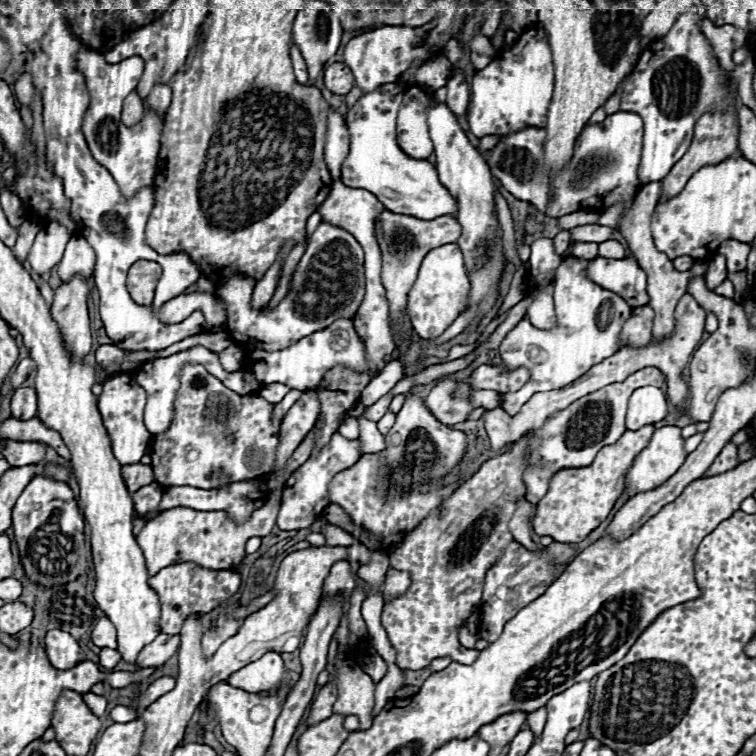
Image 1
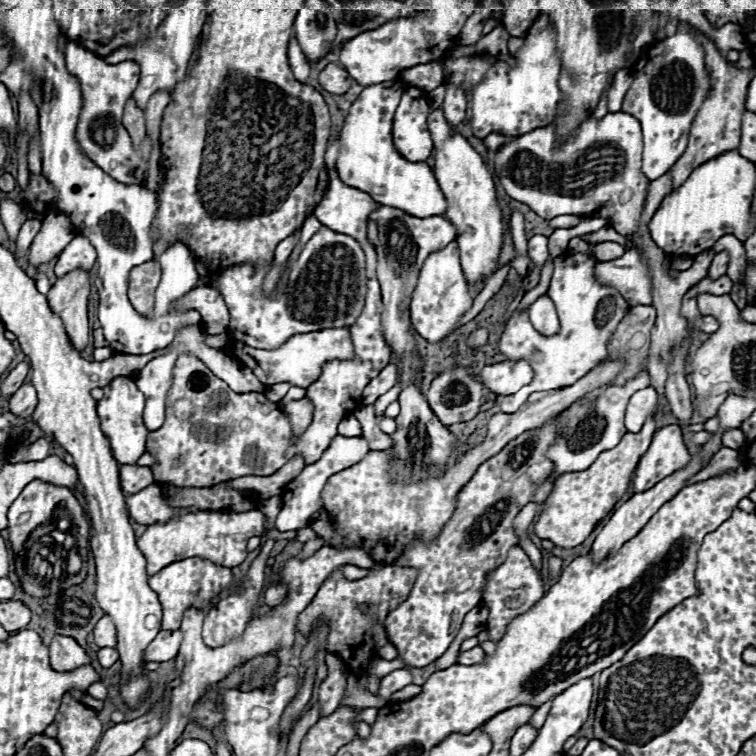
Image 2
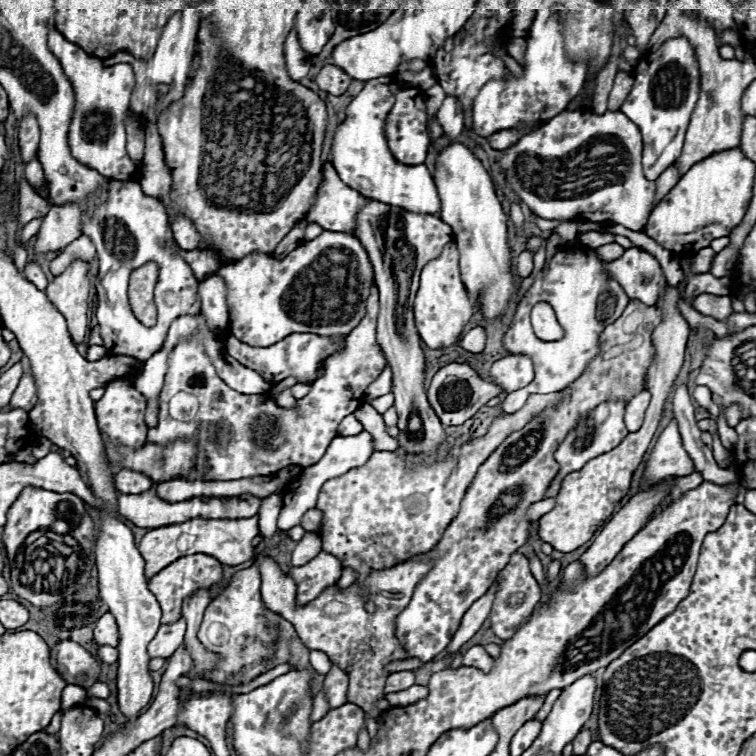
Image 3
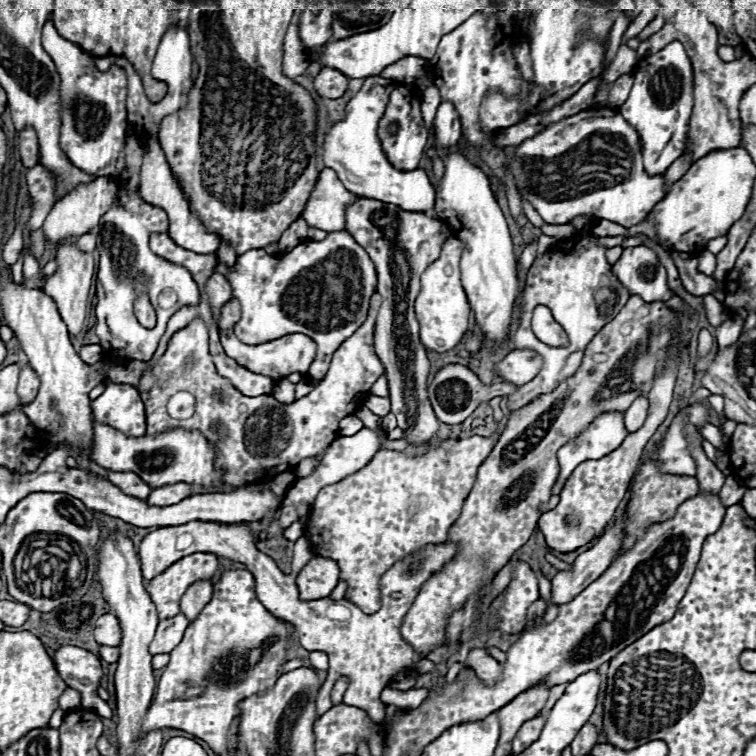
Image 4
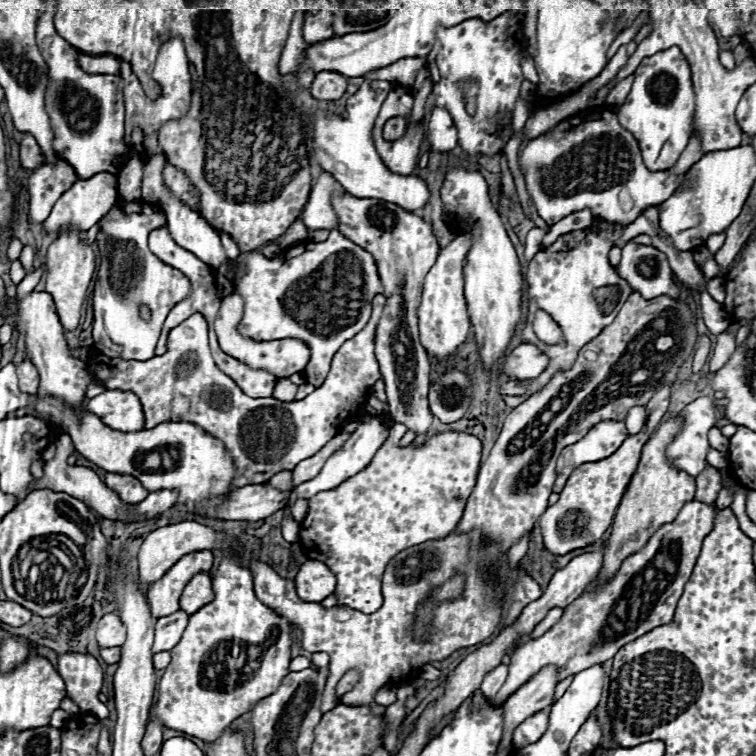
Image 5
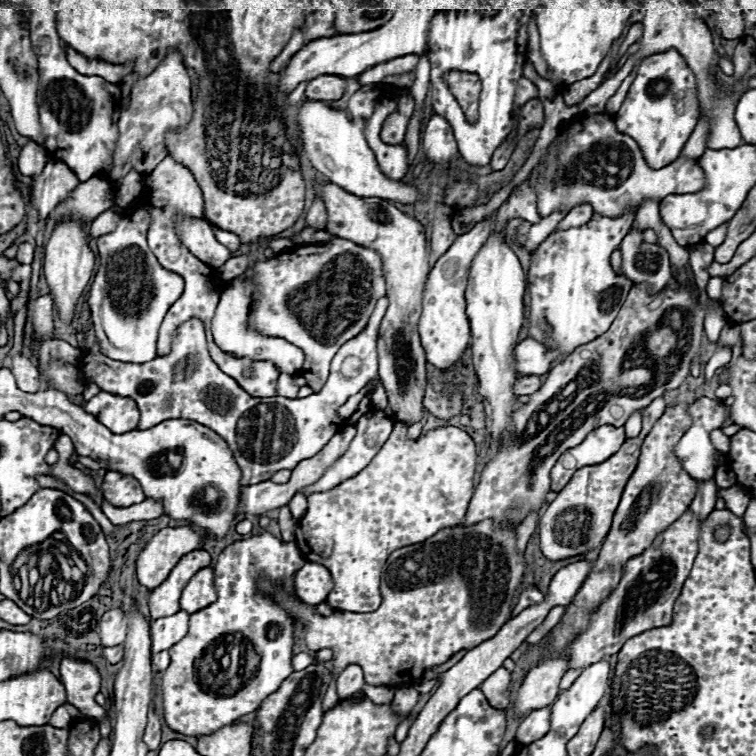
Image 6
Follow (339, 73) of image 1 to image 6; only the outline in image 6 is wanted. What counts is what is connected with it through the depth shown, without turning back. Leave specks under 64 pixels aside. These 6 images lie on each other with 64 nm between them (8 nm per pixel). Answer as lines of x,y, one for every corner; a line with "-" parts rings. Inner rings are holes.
318,76
308,82
304,96
310,100
338,100
346,90
346,80
340,76

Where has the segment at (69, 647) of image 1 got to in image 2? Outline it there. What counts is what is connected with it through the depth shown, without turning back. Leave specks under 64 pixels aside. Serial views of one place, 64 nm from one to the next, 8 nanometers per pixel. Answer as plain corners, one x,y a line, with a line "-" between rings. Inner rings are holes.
54,636
50,642
50,666
58,672
72,672
90,664
90,656
70,636

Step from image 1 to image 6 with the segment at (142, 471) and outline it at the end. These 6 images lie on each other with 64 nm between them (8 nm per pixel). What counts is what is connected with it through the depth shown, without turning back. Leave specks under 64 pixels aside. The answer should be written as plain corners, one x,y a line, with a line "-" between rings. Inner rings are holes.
106,472
100,490
104,498
116,508
126,508
132,504
140,504
144,500
138,480
134,480
134,476
120,472

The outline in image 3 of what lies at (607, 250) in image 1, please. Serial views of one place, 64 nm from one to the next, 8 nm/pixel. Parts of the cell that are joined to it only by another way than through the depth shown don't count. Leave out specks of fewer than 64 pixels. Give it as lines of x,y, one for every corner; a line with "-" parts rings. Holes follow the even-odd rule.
608,244
608,246
600,246
600,248
598,248
598,254
600,254
606,262
616,260
618,256
622,256
622,252
624,252
624,248
622,248
620,244

